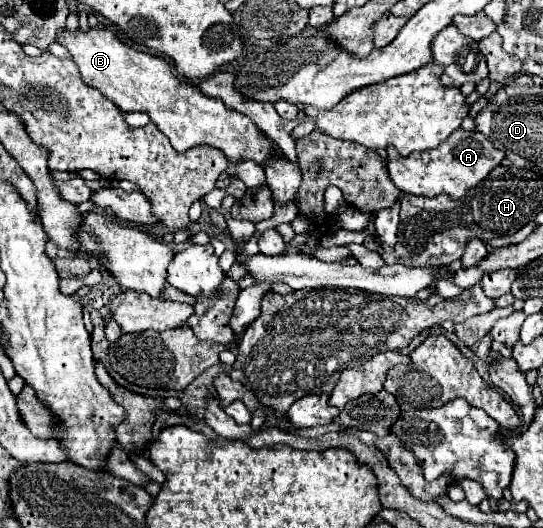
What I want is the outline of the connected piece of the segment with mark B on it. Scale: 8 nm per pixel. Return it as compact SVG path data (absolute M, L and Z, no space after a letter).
M81 28L63 30L57 42L69 50L87 86L97 88L123 112L147 112L177 152L209 144L223 150L231 162L253 160L261 166L265 166L267 156L273 152L273 142L261 136L247 116L227 108L221 98L201 94L199 88L177 78L163 58L129 48L109 28L89 28L87 32Z

